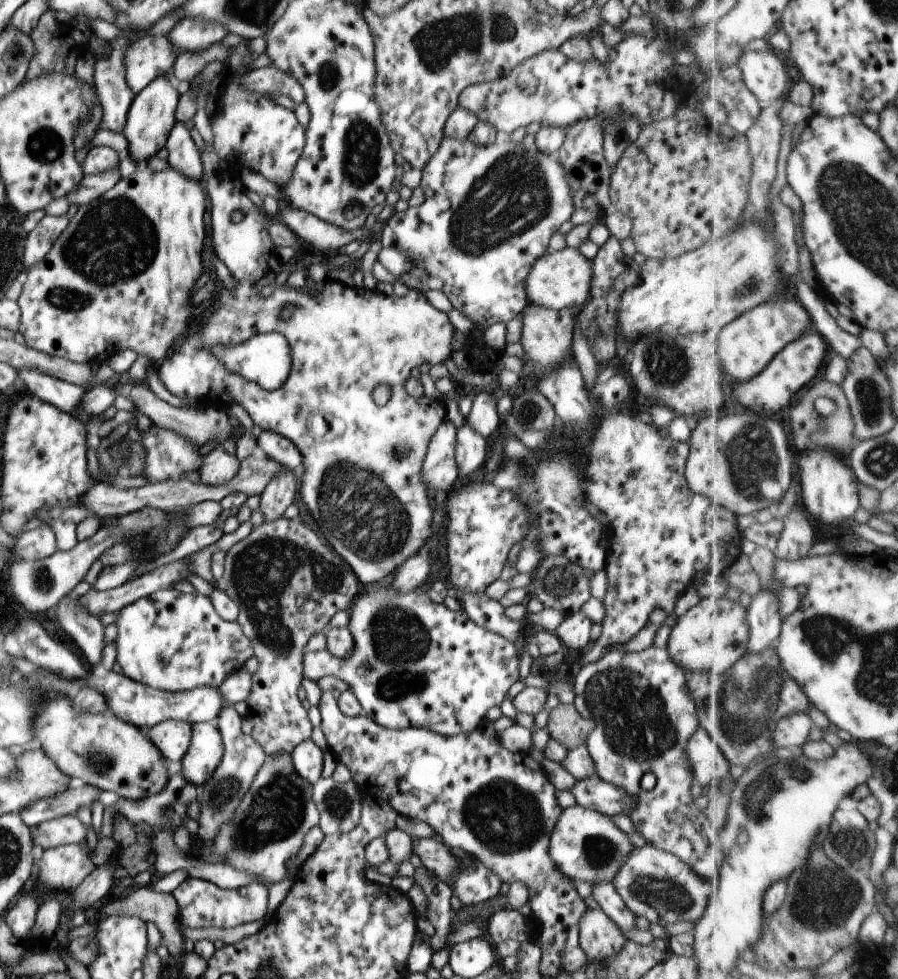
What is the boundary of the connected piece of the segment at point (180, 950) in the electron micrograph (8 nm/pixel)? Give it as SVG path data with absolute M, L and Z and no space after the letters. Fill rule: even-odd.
M148 884L125 894L124 897L118 898L118 900L110 902L110 904L106 904L104 910L106 910L106 914L110 915L136 916L144 923L157 922L158 929L162 933L162 943L169 948L169 953L180 961L184 959L184 940L182 934L180 934L182 924L179 922L179 909L176 900L171 893L154 892L151 885Z

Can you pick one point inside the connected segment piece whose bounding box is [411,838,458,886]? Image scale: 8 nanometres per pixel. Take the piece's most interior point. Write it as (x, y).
(436, 857)

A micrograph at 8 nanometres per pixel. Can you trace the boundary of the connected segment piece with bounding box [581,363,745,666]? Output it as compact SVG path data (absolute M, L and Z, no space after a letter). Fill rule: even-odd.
M609 363L607 364L597 364L598 374L596 374L596 380L594 380L594 388L592 388L592 394L594 398L598 400L598 407L600 410L600 420L599 427L594 434L594 440L590 444L590 452L588 452L588 466L586 466L586 494L584 498L588 500L588 503L594 505L594 509L604 513L604 516L608 519L610 523L608 531L608 540L610 546L606 549L605 560L605 574L608 580L608 592L604 596L604 606L606 607L606 616L602 624L602 636L599 640L595 642L591 651L588 651L584 655L582 654L581 662L582 666L586 664L592 664L604 656L604 652L612 647L624 646L634 636L638 635L638 632L642 631L642 628L646 626L650 614L656 610L656 608L662 608L666 614L668 614L667 622L672 623L674 612L674 606L676 606L676 600L678 596L682 595L682 592L686 591L686 588L691 584L695 584L695 581L701 577L705 572L711 573L724 573L730 569L744 554L743 553L743 538L745 537L744 532L744 520L739 518L735 513L725 508L724 505L719 501L718 504L712 504L708 501L708 498L702 497L700 494L695 494L689 490L686 478L684 476L684 468L686 467L686 458L690 451L689 440L686 442L676 442L670 436L662 438L660 436L660 430L654 425L649 426L648 424L642 422L637 416L636 412L632 412L629 409L622 409L622 404L629 396L630 386L628 380Z

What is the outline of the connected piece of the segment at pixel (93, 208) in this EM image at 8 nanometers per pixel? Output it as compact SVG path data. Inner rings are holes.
M168 166L160 172L140 167L132 175L118 180L111 190L98 196L96 200L82 204L74 217L69 220L68 227L56 238L50 252L40 262L32 264L32 268L26 268L21 277L23 288L17 301L21 311L18 331L24 337L26 346L38 350L38 352L44 352L46 355L64 358L74 363L107 363L122 348L130 348L137 355L144 354L150 358L150 361L157 364L166 359L173 346L186 333L190 318L194 316L194 308L188 304L188 300L193 294L192 290L194 290L200 274L202 274L202 248L204 238L206 238L206 224L204 224L206 208L208 208L208 202L206 202L204 182L186 178L172 166Z

